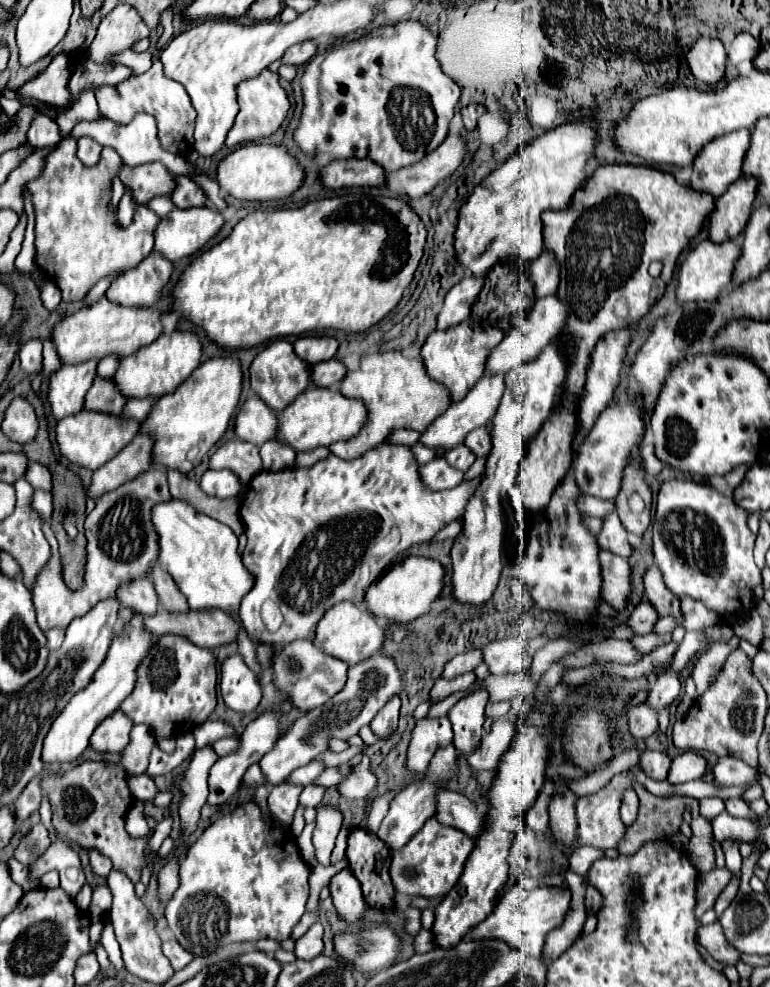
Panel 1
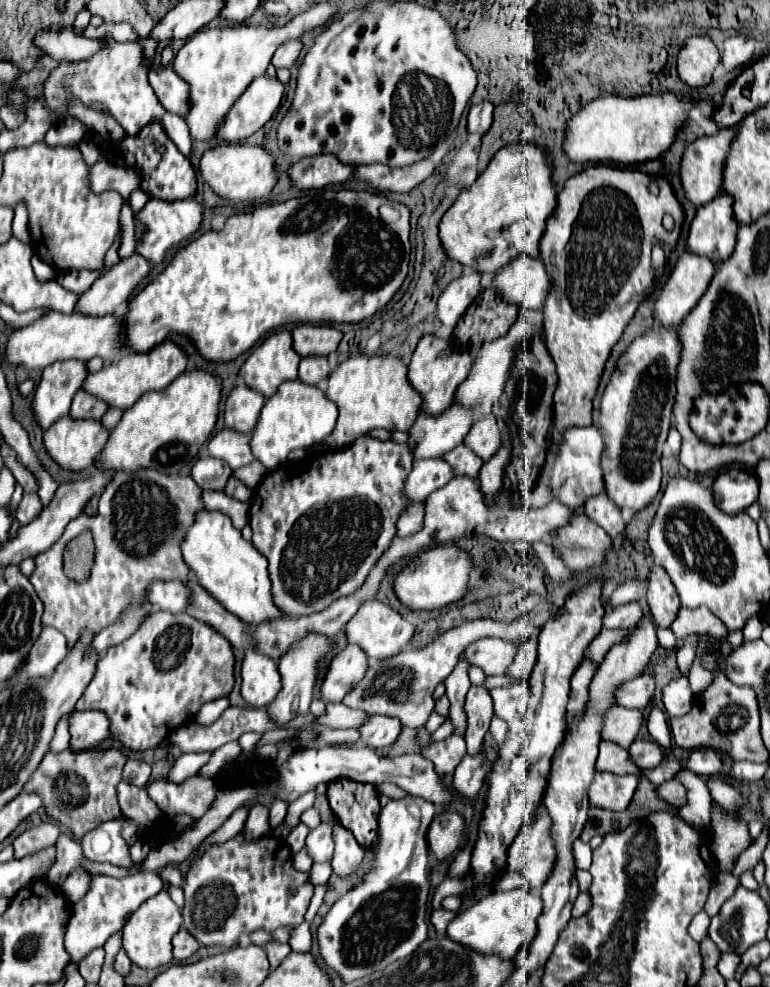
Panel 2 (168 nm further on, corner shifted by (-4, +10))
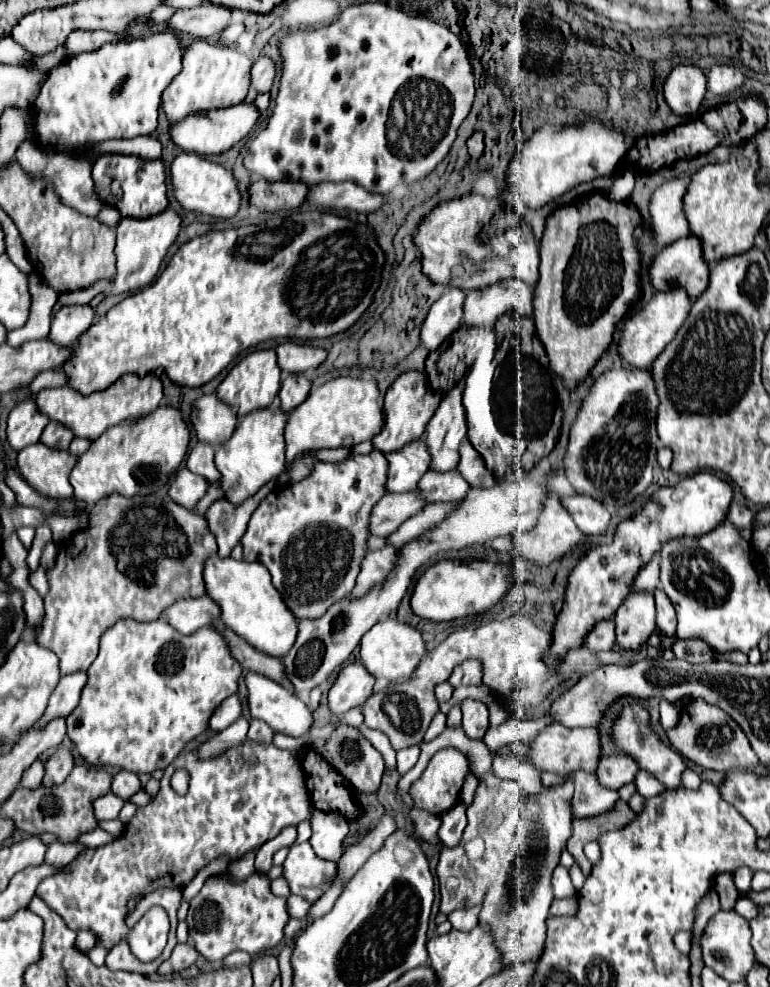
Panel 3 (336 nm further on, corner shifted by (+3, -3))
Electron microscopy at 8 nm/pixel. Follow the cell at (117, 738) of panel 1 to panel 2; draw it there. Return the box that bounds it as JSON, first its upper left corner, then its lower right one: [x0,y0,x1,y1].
[70,711,108,749]

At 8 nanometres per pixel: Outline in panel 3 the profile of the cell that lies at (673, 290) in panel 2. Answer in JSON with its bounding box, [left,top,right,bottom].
[619,288,693,368]

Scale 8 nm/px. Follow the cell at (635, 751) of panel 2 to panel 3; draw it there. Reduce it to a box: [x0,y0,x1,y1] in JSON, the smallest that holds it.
[597,754,639,790]

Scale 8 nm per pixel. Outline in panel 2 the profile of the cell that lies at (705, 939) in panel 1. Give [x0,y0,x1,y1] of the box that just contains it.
[688,911,710,941]

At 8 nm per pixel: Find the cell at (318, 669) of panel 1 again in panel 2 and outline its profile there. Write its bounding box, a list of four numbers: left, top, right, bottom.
[322,645,368,703]

